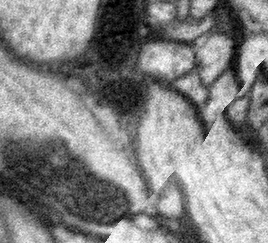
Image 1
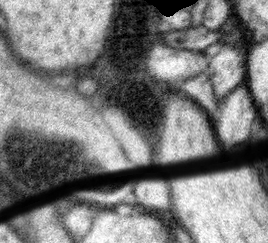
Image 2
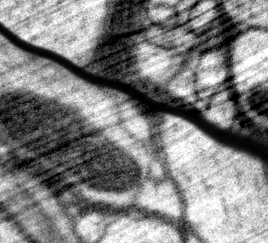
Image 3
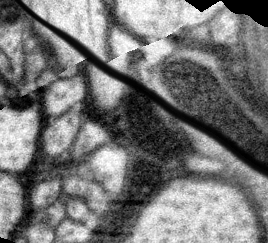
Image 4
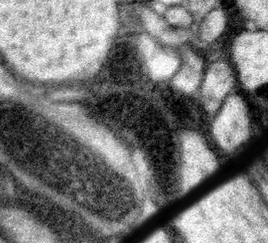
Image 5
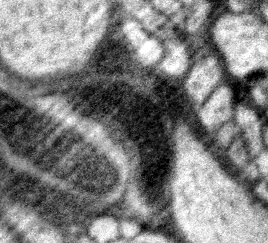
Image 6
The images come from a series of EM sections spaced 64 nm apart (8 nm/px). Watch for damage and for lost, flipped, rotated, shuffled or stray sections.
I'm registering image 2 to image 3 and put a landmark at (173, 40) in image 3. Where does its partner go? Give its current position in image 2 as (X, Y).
(185, 43)

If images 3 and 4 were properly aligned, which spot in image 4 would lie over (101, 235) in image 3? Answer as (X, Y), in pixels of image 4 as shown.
(216, 19)

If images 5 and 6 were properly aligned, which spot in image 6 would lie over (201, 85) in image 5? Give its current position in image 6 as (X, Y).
(193, 72)

